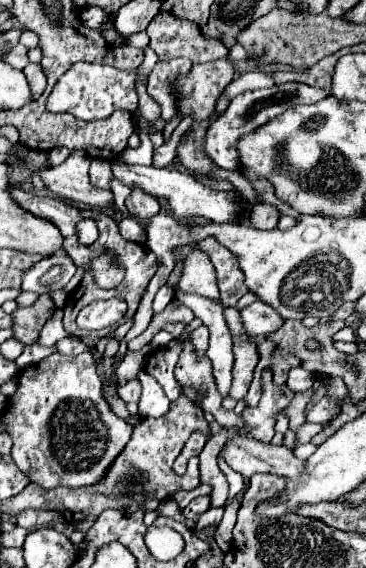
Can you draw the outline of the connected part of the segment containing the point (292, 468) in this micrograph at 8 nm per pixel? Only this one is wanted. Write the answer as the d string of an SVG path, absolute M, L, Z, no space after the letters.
M240 434L224 448L224 460L230 464L232 470L246 478L256 472L296 478L302 472L302 466L306 466L306 460L296 458L296 454L286 446L264 444Z

